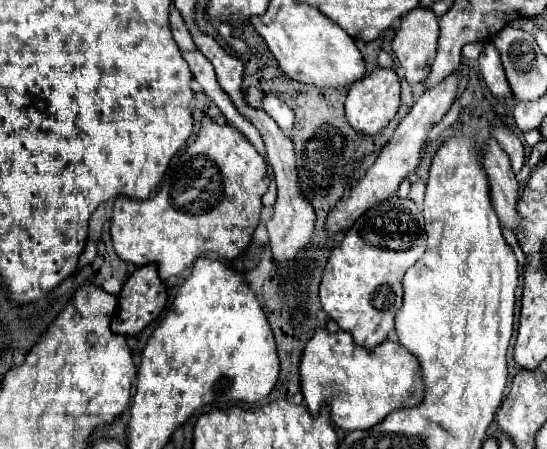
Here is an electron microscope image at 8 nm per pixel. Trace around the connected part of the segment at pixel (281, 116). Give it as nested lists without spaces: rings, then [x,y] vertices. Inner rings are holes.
[[[269,94],[269,96],[265,96],[263,98],[263,110],[277,122],[277,126],[283,130],[283,132],[291,132],[293,130],[293,126],[295,126],[295,114],[293,114],[293,110],[285,104],[285,102],[281,102],[277,96],[273,96],[273,94]]]

